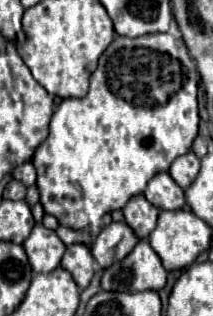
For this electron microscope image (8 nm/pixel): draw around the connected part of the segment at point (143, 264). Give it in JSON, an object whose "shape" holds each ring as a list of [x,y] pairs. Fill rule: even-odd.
{"shape":[[[139,240],[139,244],[125,260],[103,270],[101,288],[111,292],[141,292],[161,290],[165,282],[167,272],[159,256],[147,240]]]}

